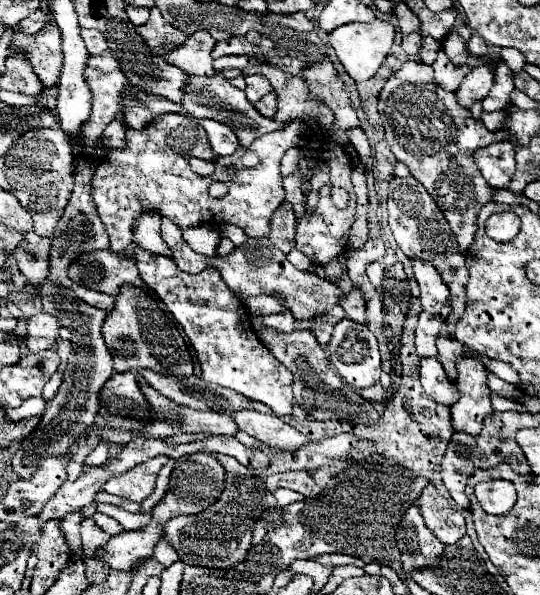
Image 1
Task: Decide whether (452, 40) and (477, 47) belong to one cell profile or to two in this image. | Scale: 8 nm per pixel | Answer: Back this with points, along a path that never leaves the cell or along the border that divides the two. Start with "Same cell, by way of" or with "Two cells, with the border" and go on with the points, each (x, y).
Two cells, with the border (466, 41), (466, 46), (468, 47), (470, 58)

